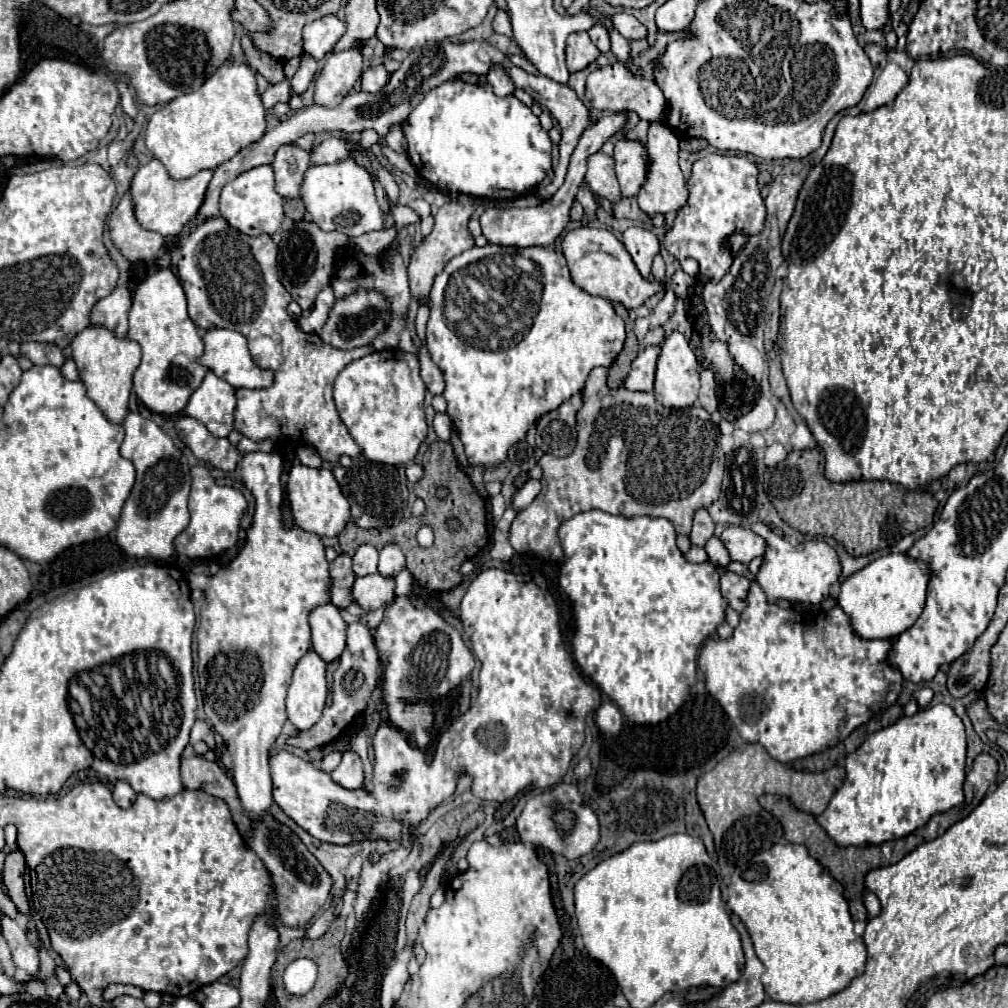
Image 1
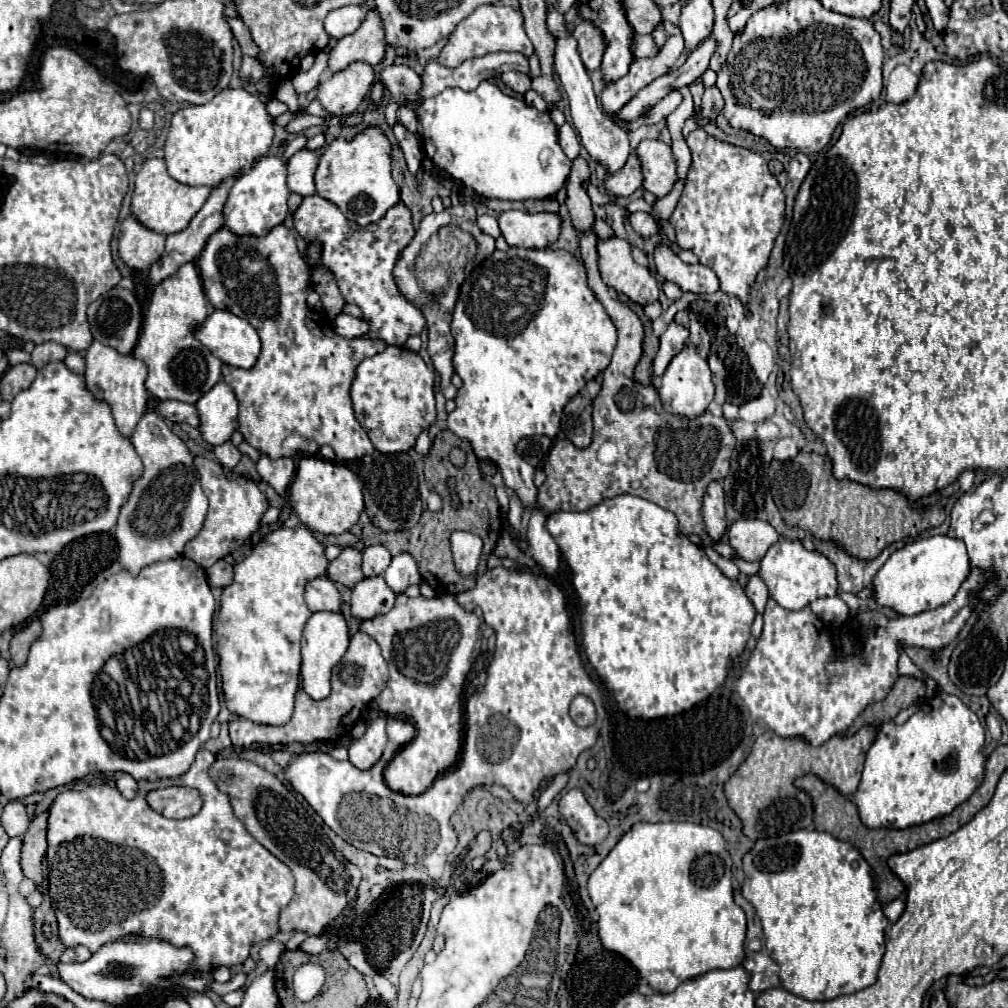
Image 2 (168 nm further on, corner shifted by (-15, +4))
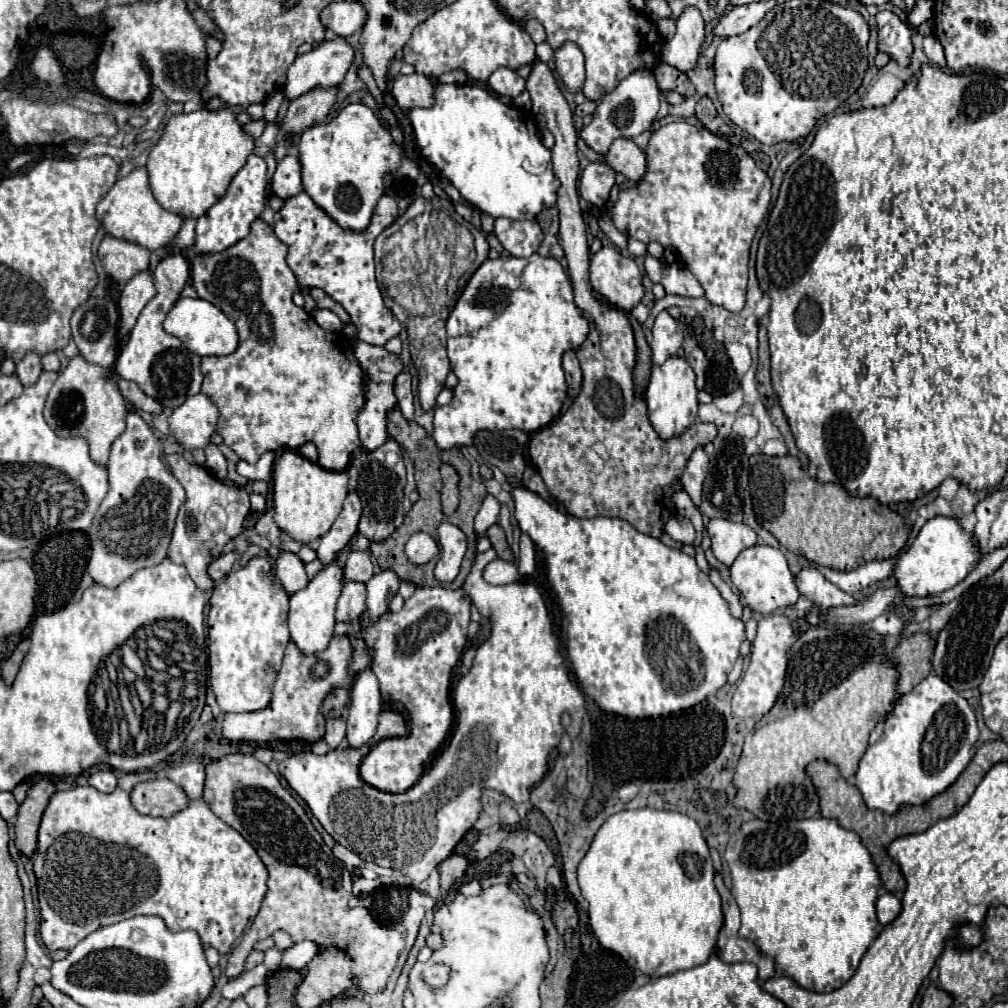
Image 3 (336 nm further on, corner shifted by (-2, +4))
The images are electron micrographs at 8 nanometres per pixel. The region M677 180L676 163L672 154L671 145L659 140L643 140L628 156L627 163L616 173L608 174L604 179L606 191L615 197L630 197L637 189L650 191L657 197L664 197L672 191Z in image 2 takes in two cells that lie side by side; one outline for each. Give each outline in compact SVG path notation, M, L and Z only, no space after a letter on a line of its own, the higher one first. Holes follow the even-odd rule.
M643 140L634 152L640 161L643 189L656 198L668 195L677 180L671 145L659 140Z
M634 151L628 156L627 163L616 173L608 174L604 179L606 191L615 197L630 197L637 189L642 188L643 175L640 161Z

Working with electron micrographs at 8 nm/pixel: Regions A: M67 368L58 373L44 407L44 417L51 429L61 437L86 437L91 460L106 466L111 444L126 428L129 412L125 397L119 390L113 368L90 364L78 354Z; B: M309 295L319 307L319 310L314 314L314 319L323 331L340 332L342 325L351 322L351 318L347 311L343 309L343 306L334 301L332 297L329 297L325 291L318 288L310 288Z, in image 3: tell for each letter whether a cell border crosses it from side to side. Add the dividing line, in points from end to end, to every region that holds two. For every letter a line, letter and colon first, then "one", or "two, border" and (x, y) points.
A: one
B: two, border (319, 309), (326, 308), (330, 310), (343, 324)

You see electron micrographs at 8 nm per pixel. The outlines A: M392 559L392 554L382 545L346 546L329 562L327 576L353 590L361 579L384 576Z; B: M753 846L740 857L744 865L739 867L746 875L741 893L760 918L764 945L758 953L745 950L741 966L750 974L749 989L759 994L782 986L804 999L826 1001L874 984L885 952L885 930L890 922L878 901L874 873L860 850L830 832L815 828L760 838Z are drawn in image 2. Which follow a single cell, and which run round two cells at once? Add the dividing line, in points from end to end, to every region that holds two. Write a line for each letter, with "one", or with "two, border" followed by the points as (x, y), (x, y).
A: two, border (361, 547), (360, 568), (361, 573), (365, 577)
B: two, border (764, 945), (768, 954), (779, 967), (778, 976), (781, 985)

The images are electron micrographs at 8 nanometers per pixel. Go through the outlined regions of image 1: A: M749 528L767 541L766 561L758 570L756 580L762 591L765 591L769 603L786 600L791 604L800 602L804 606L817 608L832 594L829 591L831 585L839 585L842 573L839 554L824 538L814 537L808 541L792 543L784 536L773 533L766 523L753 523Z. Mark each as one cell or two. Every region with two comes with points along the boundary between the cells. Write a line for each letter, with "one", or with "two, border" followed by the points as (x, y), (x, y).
A: one

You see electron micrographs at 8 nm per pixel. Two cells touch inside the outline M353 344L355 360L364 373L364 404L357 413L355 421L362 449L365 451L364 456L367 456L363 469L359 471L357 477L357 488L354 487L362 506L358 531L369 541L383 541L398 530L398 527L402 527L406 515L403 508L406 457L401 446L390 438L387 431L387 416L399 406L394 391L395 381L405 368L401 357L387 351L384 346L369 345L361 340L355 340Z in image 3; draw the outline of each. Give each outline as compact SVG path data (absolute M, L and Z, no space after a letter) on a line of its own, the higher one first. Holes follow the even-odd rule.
M355 340L353 344L355 360L359 363L364 373L364 404L359 413L357 413L355 421L362 449L365 453L368 453L375 451L375 448L381 447L387 439L390 439L387 431L387 416L399 406L399 401L394 391L395 381L405 368L401 357L396 353L387 351L384 346L369 345L369 343L364 343L361 340Z
M392 438L387 439L381 447L375 448L375 451L365 453L364 456L367 456L367 459L363 463L363 469L359 471L357 488L354 487L362 506L358 531L369 541L383 541L398 530L398 527L402 527L405 519L403 490L406 486L404 463L406 457L401 446Z

